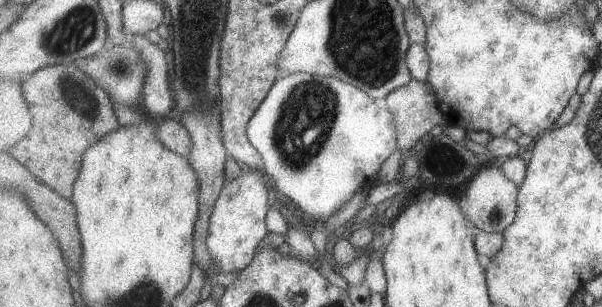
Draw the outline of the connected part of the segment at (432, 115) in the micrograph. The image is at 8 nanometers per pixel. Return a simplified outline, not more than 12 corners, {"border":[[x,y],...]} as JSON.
{"border":[[426,80],[396,87],[381,104],[404,154],[446,121]]}

